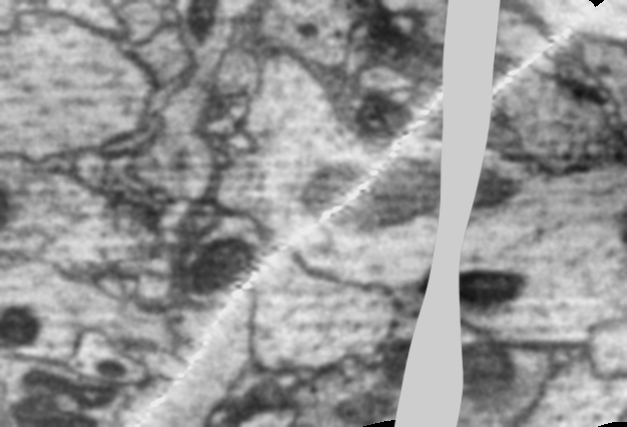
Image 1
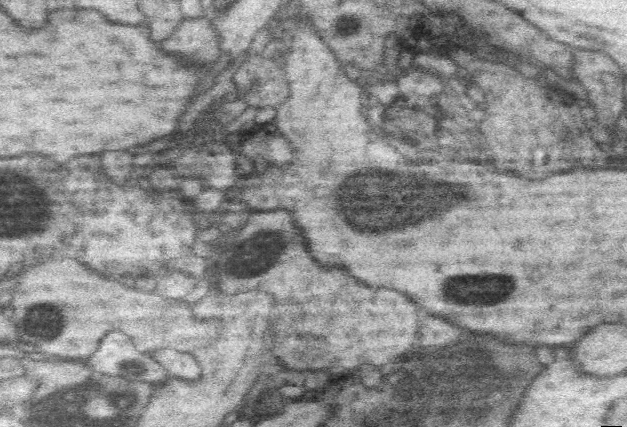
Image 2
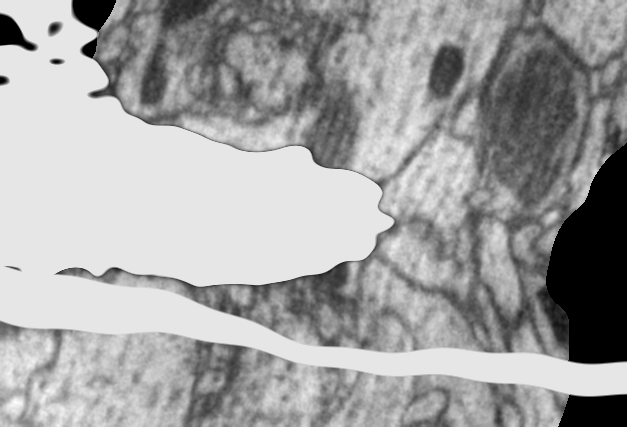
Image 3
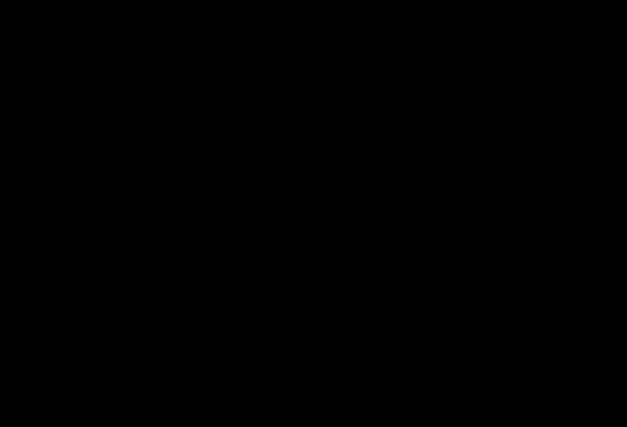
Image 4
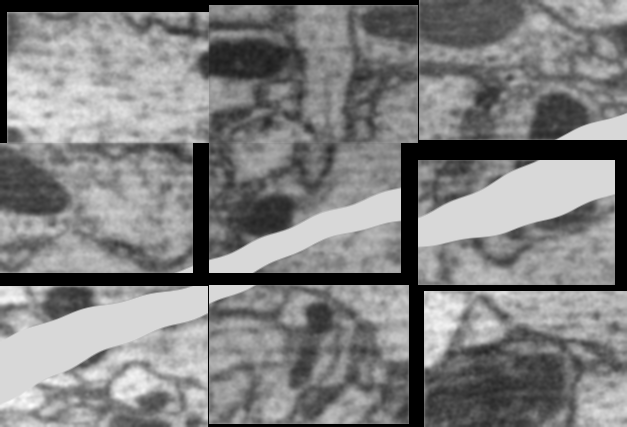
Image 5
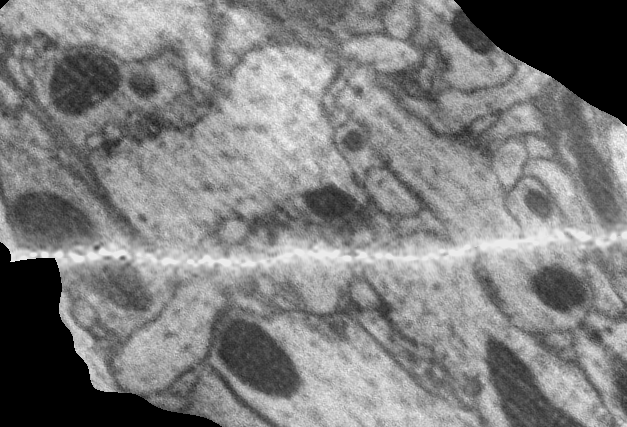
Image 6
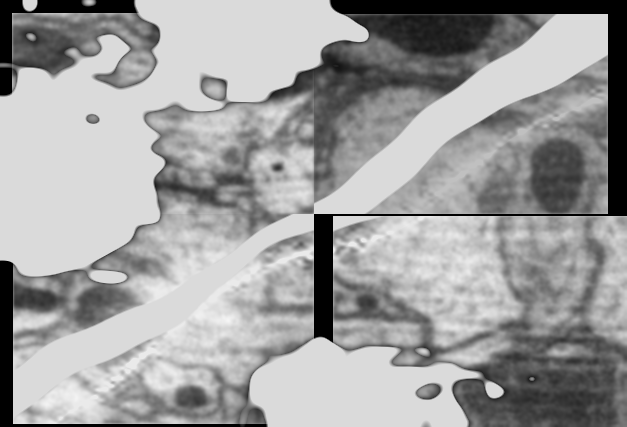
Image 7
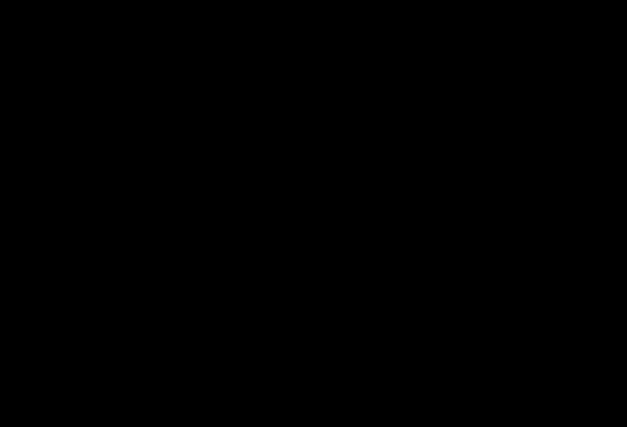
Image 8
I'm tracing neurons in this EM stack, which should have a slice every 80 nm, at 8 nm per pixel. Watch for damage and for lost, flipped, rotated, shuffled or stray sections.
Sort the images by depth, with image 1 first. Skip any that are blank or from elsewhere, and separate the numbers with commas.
1, 2, 3, 5, 6, 7

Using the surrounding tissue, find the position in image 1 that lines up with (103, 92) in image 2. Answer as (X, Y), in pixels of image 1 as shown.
(82, 94)

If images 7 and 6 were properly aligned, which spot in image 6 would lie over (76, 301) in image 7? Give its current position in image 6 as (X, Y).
(561, 301)

